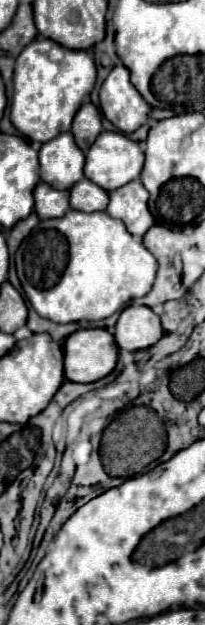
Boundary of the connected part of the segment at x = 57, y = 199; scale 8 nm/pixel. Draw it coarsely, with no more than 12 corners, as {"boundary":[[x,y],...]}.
{"boundary":[[48,183],[34,191],[40,219],[62,217],[70,209],[68,191]]}

